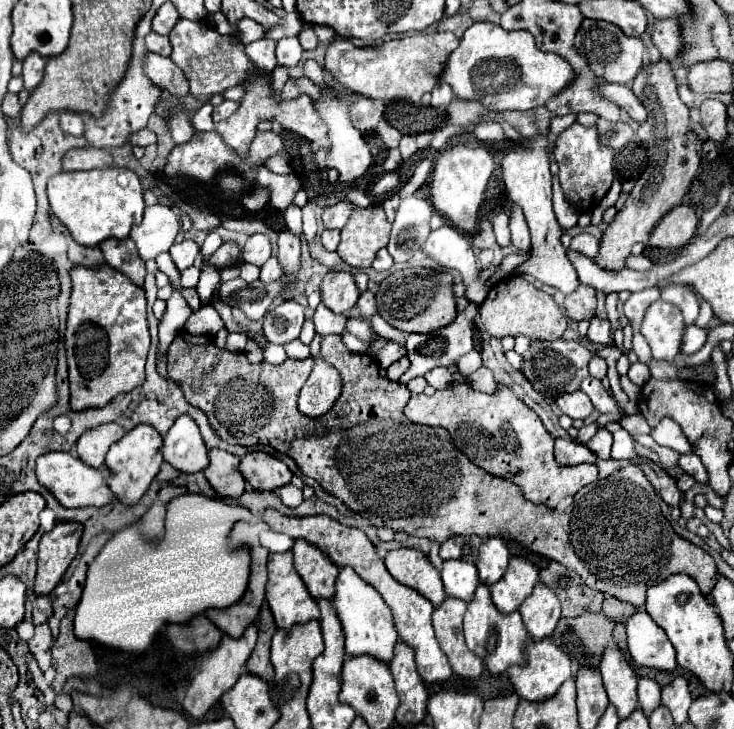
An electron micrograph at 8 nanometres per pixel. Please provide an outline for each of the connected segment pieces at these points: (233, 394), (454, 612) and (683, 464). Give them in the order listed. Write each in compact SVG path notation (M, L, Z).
M180 331L168 349L168 377L182 389L186 401L202 409L212 425L212 429L230 445L268 445L278 453L284 453L296 461L306 477L320 483L326 493L332 493L344 505L360 515L370 515L376 527L388 527L392 531L404 531L414 537L434 539L444 543L454 535L478 535L478 537L500 537L508 541L518 541L548 559L554 559L570 569L574 569L584 585L612 595L620 601L644 607L648 585L656 585L674 573L690 575L700 591L708 595L716 581L718 571L714 559L700 547L676 535L668 519L662 515L658 505L658 495L650 481L644 477L638 465L628 465L610 475L610 479L594 481L576 493L574 505L566 511L556 513L554 509L534 505L524 499L518 485L508 479L494 477L466 459L456 447L446 429L440 427L420 427L404 419L404 405L410 391L406 385L394 383L378 375L378 365L370 355L352 353L340 335L326 335L322 339L322 355L328 363L338 367L344 387L338 403L322 417L306 417L298 411L298 391L314 359L292 359L286 357L280 365L270 363L250 363L244 353L220 351L210 335L192 335Z
M448 597L440 607L436 607L432 615L432 623L440 647L446 653L454 673L464 679L478 679L484 671L484 665L464 643L464 633L462 633L464 611L466 611L466 603L462 599Z
M684 453L684 455L680 455L678 465L680 465L680 469L684 473L688 473L690 477L694 477L696 481L702 481L702 483L708 481L706 469L704 469L704 465L702 465L702 461L700 461L700 457L696 453Z

